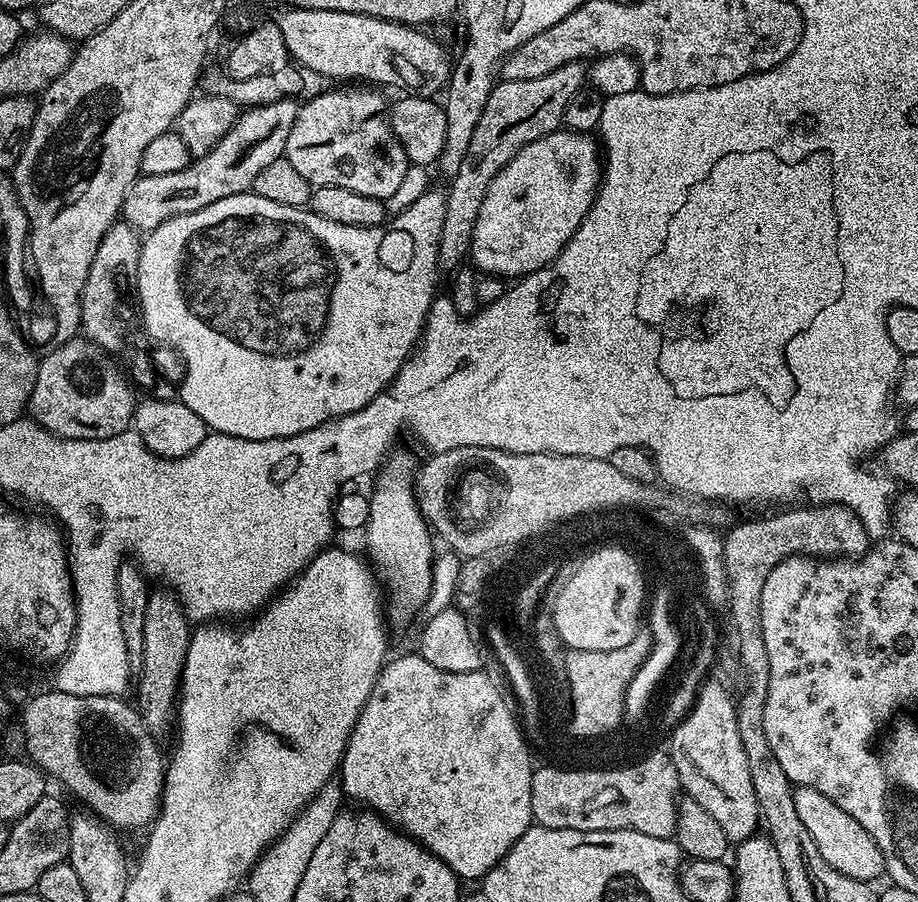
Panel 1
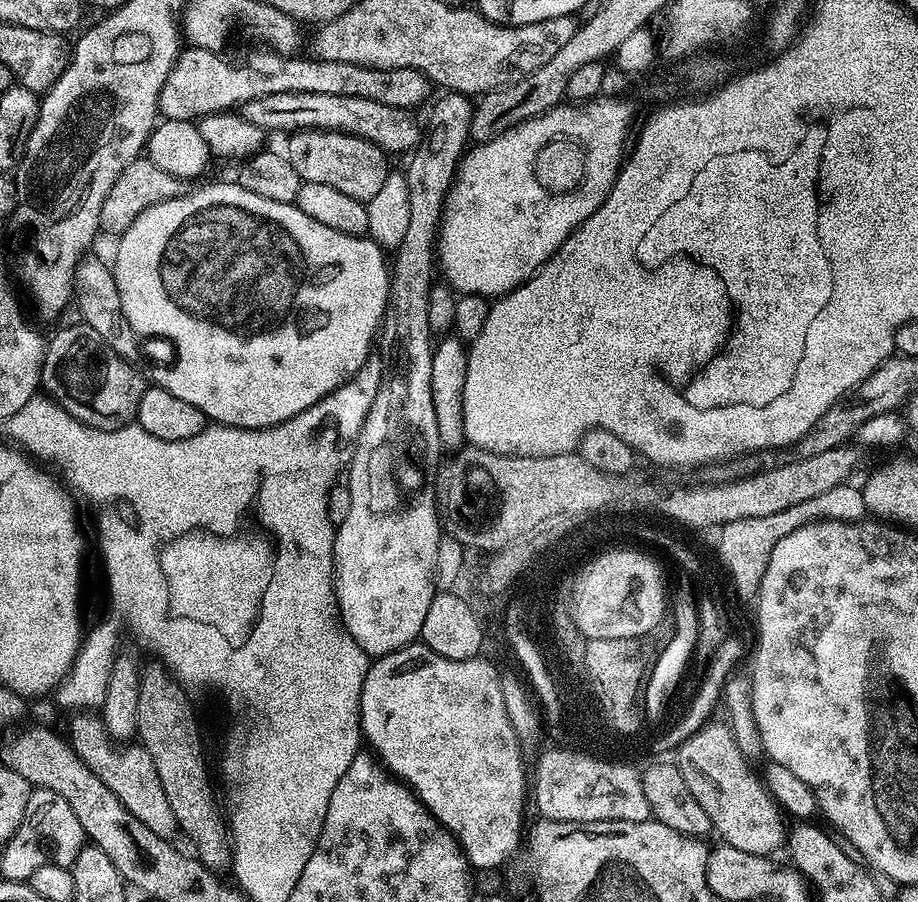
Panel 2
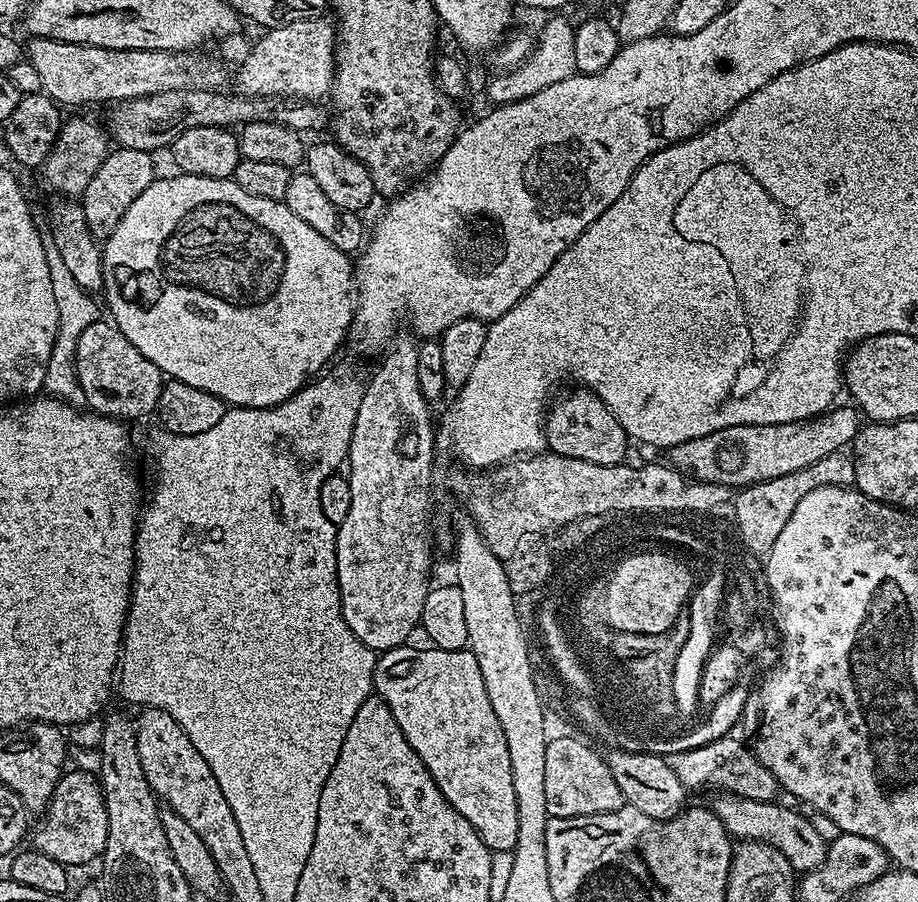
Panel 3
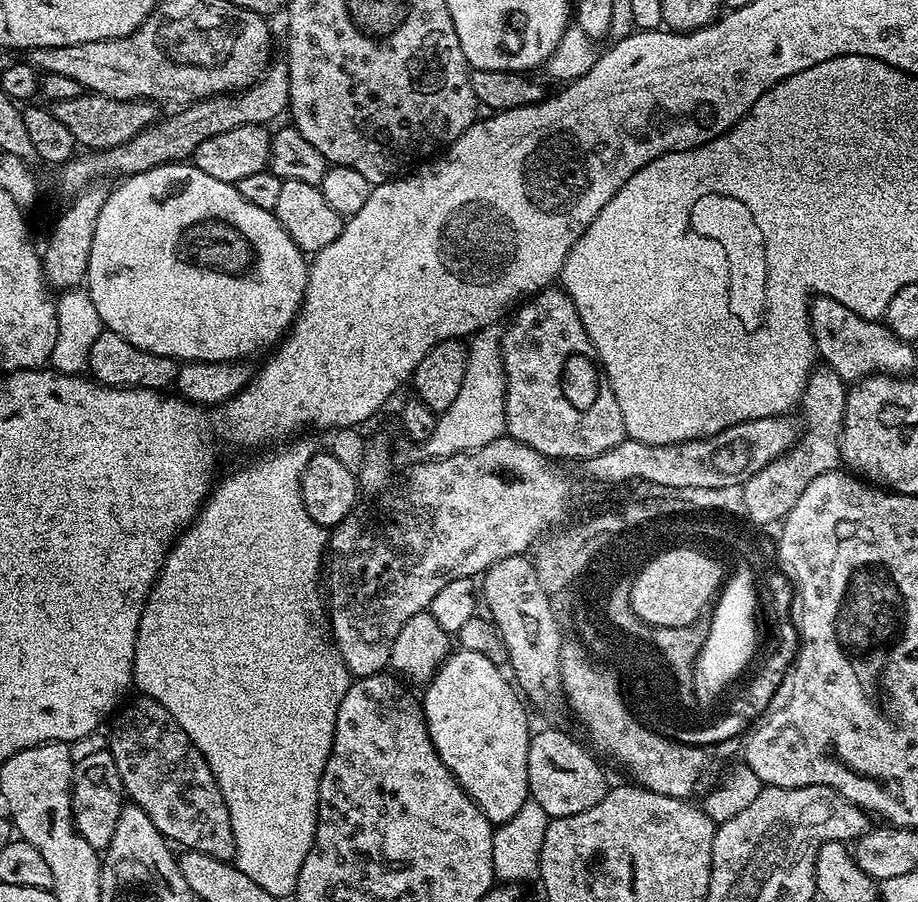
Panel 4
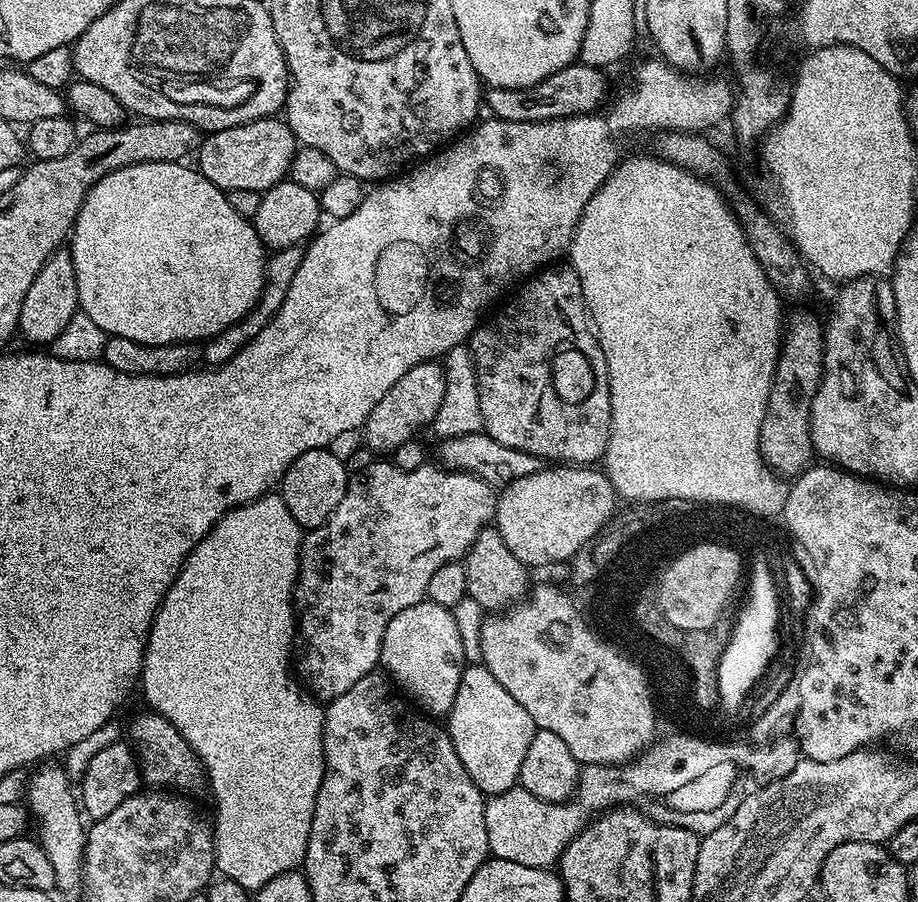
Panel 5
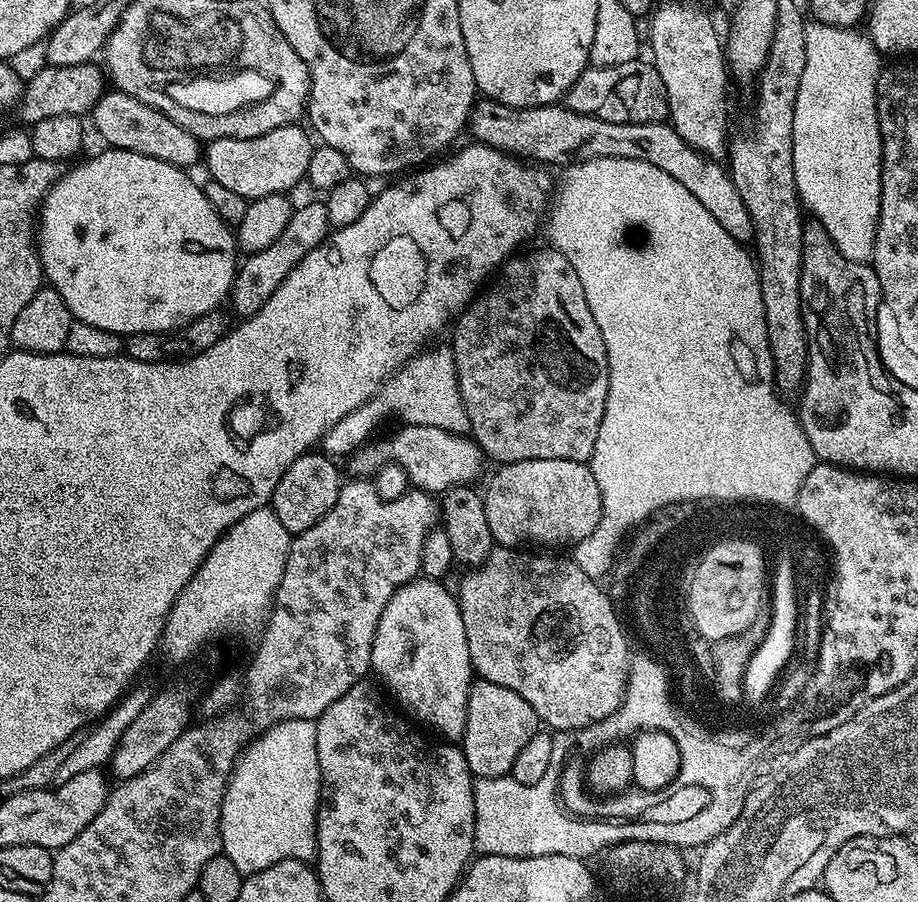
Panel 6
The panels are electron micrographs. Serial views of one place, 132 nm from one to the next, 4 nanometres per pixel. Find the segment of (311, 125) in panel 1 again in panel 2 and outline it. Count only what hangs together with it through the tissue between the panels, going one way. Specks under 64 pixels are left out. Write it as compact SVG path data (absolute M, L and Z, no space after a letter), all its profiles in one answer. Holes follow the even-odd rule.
M305 130L291 133L287 140L288 161L298 170L301 181L323 182L334 186L334 190L342 190L342 194L350 194L350 198L365 202L374 198L390 171L389 157L379 146L357 136L347 136L345 132Z

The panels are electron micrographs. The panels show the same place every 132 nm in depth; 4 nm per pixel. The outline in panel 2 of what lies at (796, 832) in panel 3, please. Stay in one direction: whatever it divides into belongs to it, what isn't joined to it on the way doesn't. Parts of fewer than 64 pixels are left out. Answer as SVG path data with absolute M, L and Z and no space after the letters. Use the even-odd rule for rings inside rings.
M709 722L686 738L675 753L674 763L682 778L686 778L686 786L690 786L690 794L694 794L698 806L706 810L712 832L720 835L723 843L734 846L734 850L746 850L746 854L766 857L785 847L785 813L768 793L763 779L752 773L749 761L742 750L738 750L738 742L734 742L727 723Z

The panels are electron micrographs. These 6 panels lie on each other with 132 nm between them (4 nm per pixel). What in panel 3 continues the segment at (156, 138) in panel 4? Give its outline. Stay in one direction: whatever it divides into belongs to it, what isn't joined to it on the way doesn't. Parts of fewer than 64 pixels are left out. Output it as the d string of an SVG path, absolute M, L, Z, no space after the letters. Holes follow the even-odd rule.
M324 19L299 20L267 29L264 37L245 54L240 69L234 72L235 91L241 96L278 96L313 102L319 101L319 96L327 97L332 77L336 75L336 30L331 19Z

